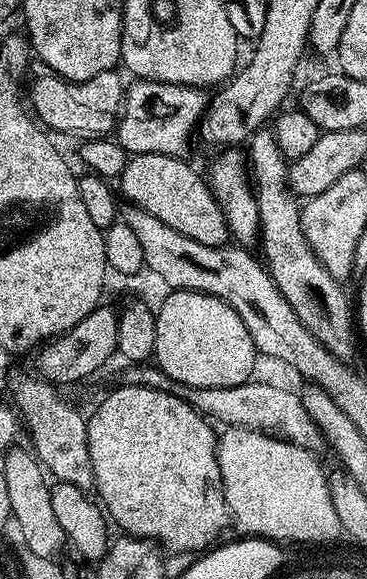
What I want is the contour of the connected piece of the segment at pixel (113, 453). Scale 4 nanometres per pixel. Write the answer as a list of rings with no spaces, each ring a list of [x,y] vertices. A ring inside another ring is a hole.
[[[126,383],[120,385],[87,417],[87,447],[91,451],[95,493],[108,520],[116,528],[118,525],[122,534],[155,541],[170,554],[212,546],[218,540],[216,537],[231,525],[217,458],[219,437],[216,432],[213,434],[213,425],[188,402],[169,391]]]

